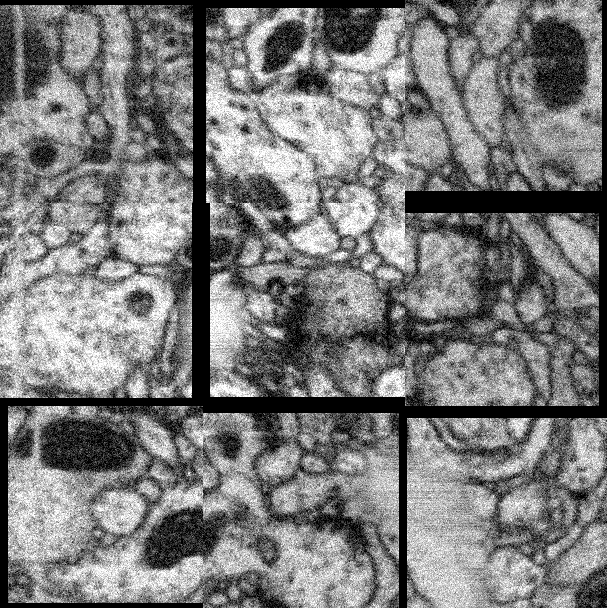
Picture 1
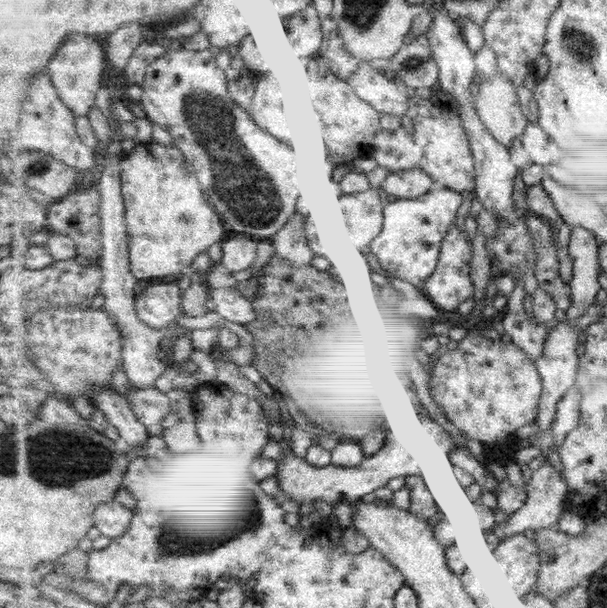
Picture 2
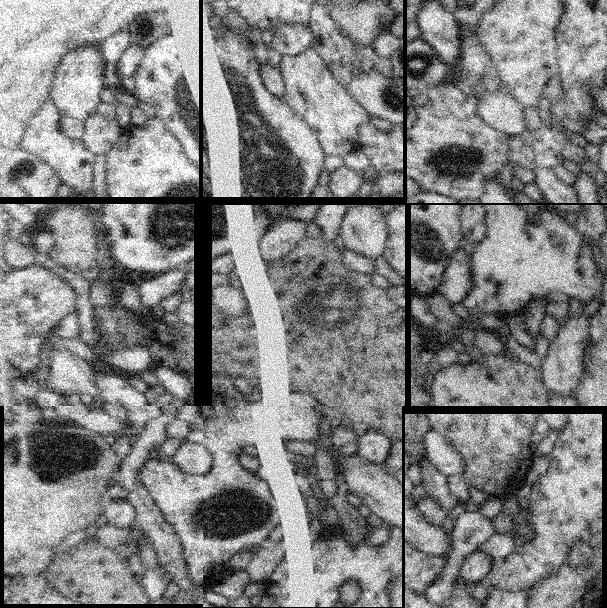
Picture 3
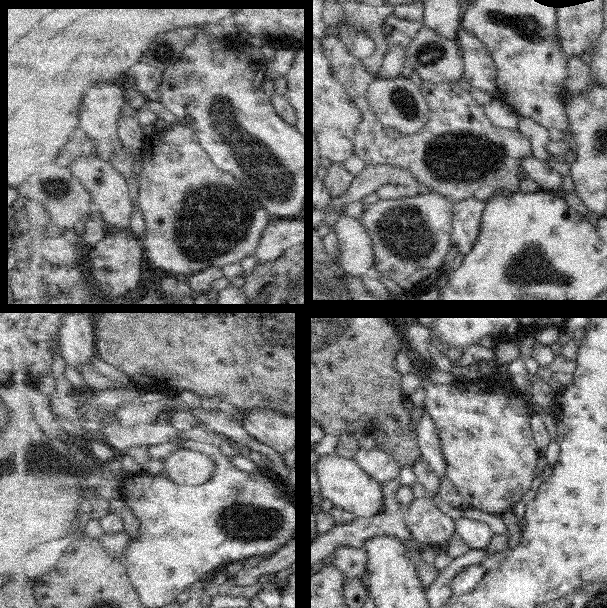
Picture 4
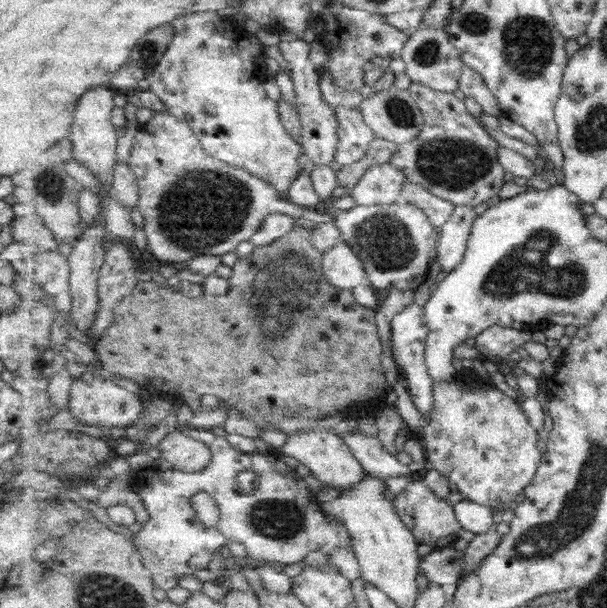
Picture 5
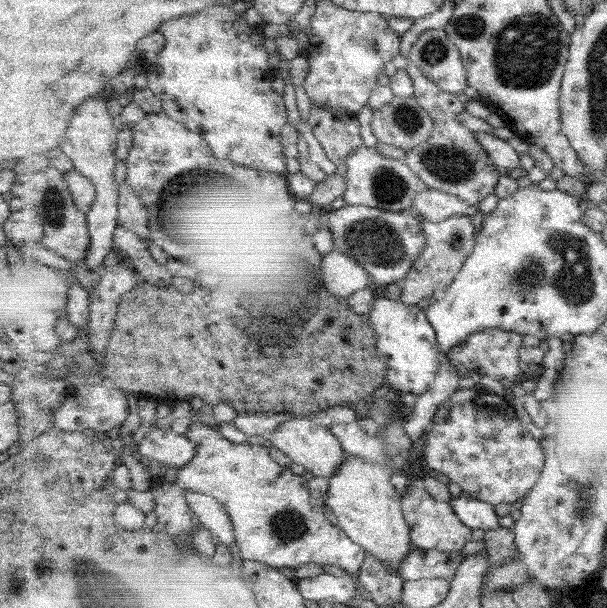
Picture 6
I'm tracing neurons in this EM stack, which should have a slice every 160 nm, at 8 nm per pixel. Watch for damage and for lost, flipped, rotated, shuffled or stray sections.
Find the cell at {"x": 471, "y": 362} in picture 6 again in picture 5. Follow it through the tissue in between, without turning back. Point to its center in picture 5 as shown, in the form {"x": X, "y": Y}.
{"x": 499, "y": 342}

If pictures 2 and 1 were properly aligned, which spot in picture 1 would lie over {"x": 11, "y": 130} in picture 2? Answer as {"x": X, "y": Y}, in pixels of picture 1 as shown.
{"x": 14, "y": 128}

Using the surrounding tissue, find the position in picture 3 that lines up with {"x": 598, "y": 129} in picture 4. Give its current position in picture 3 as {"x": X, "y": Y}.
{"x": 602, "y": 131}

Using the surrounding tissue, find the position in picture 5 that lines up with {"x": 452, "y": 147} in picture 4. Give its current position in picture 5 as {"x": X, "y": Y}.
{"x": 443, "y": 152}

